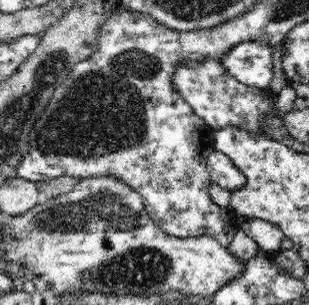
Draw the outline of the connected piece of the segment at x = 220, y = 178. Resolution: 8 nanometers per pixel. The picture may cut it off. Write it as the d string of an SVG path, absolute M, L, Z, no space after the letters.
M214 150L206 159L212 183L229 190L230 193L246 184L247 176L235 166L235 162L227 154Z

